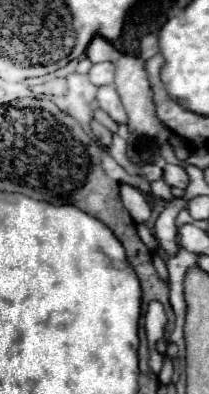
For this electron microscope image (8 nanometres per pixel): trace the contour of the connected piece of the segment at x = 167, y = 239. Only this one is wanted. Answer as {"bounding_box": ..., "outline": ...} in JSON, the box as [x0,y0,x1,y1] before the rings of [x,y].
{"bounding_box":[155,199,189,255],"outline":[[[175,199],[175,201],[169,201],[165,205],[165,209],[161,211],[157,223],[155,223],[155,233],[161,241],[161,247],[165,249],[167,255],[175,255],[177,253],[177,245],[175,245],[175,233],[177,233],[177,227],[175,227],[175,217],[181,209],[185,209],[189,205],[187,199]]]}

